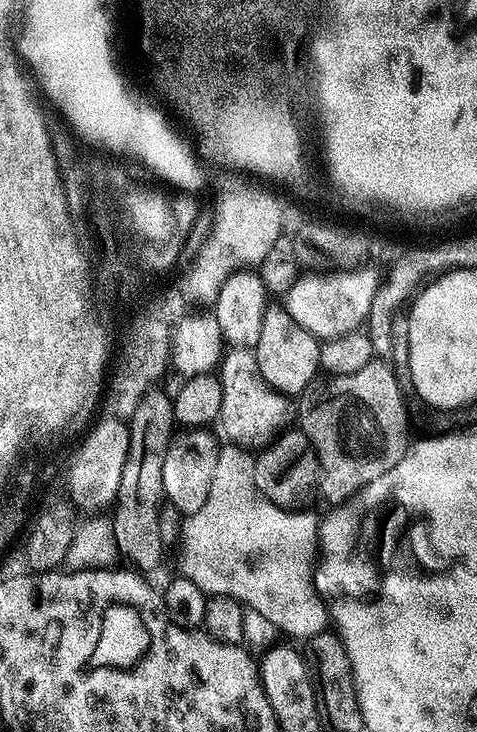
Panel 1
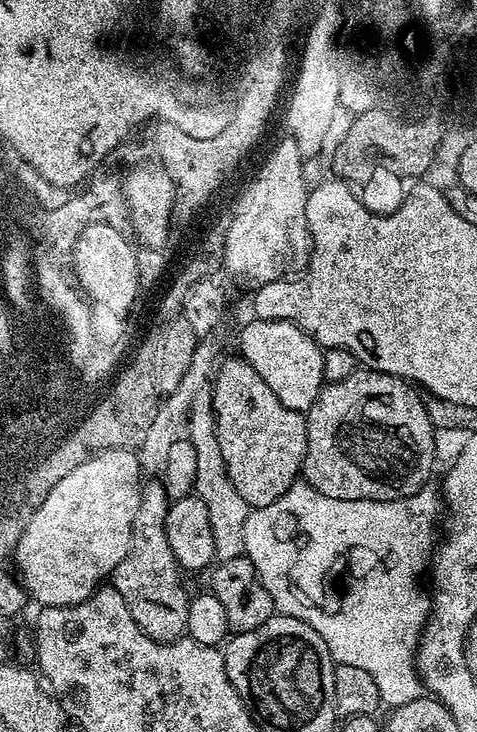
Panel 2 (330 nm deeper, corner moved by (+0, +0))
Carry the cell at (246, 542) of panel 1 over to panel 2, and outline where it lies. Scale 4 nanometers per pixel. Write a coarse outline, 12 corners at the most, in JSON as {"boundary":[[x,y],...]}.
{"boundary":[[442,496],[249,511],[281,616],[389,709],[422,696]]}

